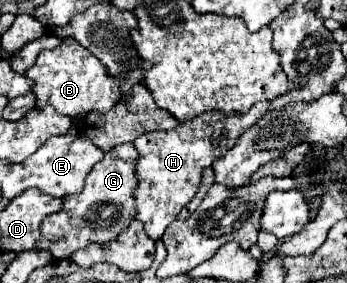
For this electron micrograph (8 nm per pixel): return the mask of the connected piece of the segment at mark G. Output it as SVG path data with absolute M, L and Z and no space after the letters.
M123 143L113 147L113 151L105 153L105 157L93 167L87 175L85 187L77 195L63 197L63 209L45 217L41 225L41 239L37 249L47 249L53 253L55 259L67 259L77 249L87 247L89 243L109 243L117 239L121 231L133 221L135 217L135 187L137 187L137 161L139 153L135 151L133 143Z

